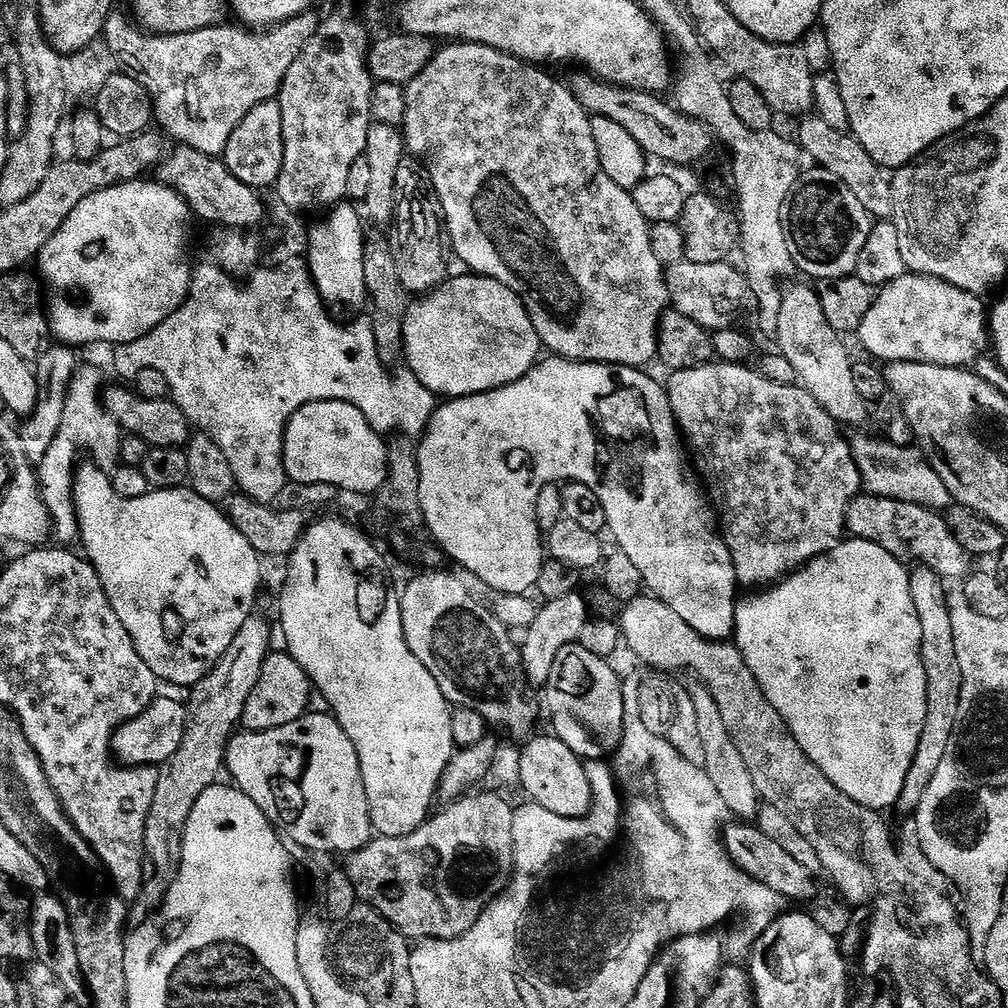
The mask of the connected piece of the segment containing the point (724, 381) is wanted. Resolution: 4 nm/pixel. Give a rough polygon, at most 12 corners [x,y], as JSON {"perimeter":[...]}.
{"perimeter":[[723,362],[668,401],[737,585],[842,543],[862,492],[799,383]]}

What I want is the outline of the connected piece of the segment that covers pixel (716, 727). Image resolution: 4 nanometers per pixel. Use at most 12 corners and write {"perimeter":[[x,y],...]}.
{"perimeter":[[703,681],[687,689],[703,769],[731,815],[755,819],[754,778]]}

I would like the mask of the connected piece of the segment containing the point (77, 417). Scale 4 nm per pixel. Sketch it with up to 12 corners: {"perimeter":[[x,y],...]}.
{"perimeter":[[77,367],[66,414],[38,465],[52,536],[75,545],[80,452],[120,464],[122,429],[104,408],[104,376]]}

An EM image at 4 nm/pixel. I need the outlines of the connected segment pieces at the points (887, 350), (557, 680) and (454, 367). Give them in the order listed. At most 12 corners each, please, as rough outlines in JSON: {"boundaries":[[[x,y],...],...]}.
{"boundaries":[[[933,276],[875,293],[860,344],[876,362],[975,365],[985,301]],[[562,646],[551,731],[585,762],[615,753],[624,689],[608,660]],[[494,278],[409,303],[403,359],[438,398],[518,382],[542,345]]]}

